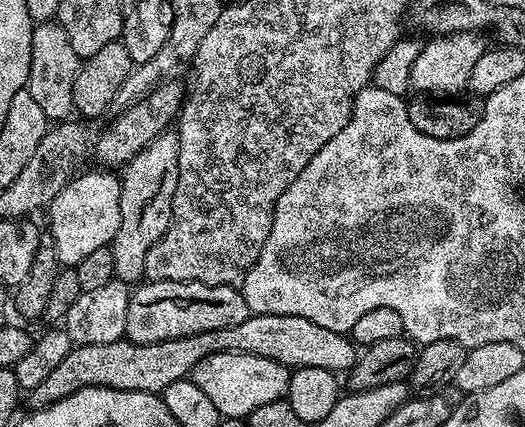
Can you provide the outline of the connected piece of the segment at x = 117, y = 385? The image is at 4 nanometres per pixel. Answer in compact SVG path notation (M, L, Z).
M251 314L247 320L240 322L240 326L228 326L215 332L188 334L184 338L172 338L151 344L137 344L125 338L103 344L79 344L71 347L66 357L57 364L56 370L52 370L52 374L48 374L48 378L44 378L40 386L29 389L28 396L31 404L29 407L34 410L46 408L49 404L60 402L60 398L68 398L68 394L76 394L76 390L85 388L111 388L161 394L168 386L172 386L172 382L187 379L196 362L200 362L200 358L208 358L208 354L221 352L239 352L256 354L260 358L272 358L291 370L316 366L319 370L346 374L358 359L359 349L349 335L336 330L324 330L324 326L316 326L316 322L308 322L308 318L296 318L292 314L260 314L259 316Z

